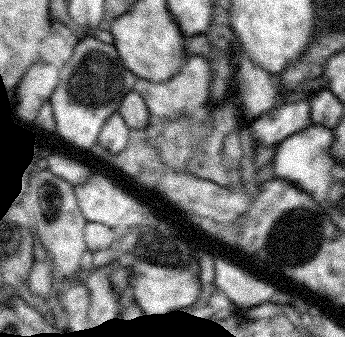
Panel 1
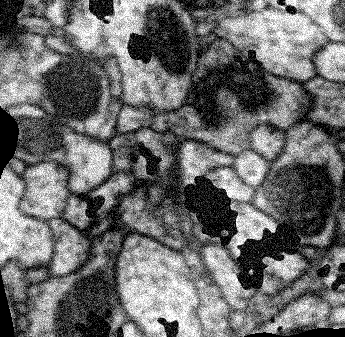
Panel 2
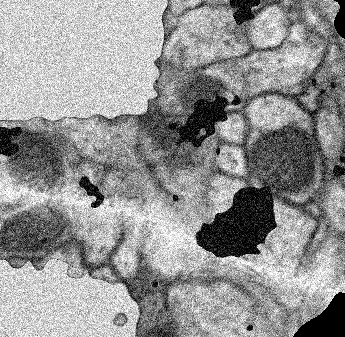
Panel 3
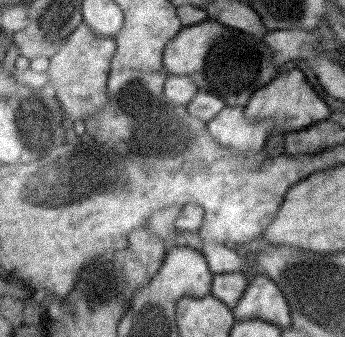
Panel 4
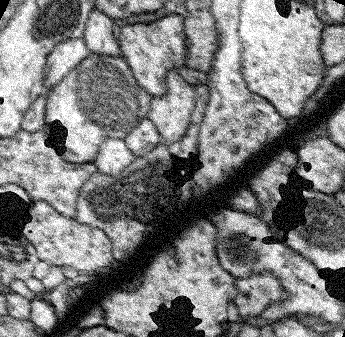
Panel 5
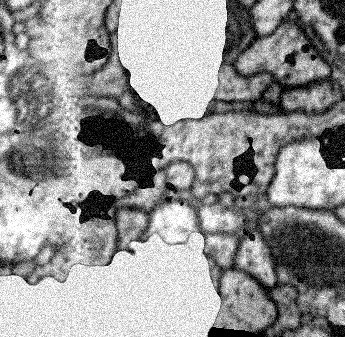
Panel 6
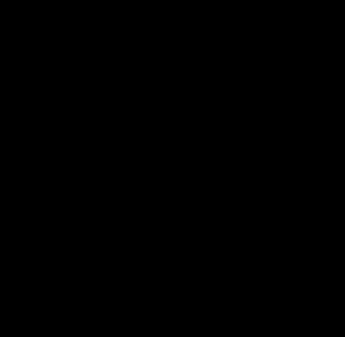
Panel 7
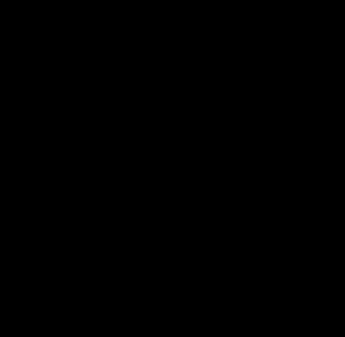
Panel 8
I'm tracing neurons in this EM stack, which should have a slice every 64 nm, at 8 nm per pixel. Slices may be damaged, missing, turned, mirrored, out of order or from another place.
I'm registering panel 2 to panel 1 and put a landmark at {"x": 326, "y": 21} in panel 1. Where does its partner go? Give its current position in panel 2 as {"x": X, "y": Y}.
{"x": 102, "y": 292}

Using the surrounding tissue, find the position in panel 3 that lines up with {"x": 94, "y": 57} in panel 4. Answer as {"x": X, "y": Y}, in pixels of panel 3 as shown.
{"x": 227, "y": 42}

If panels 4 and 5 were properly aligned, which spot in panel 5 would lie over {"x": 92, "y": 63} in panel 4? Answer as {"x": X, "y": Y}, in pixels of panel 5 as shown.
{"x": 57, "y": 228}

